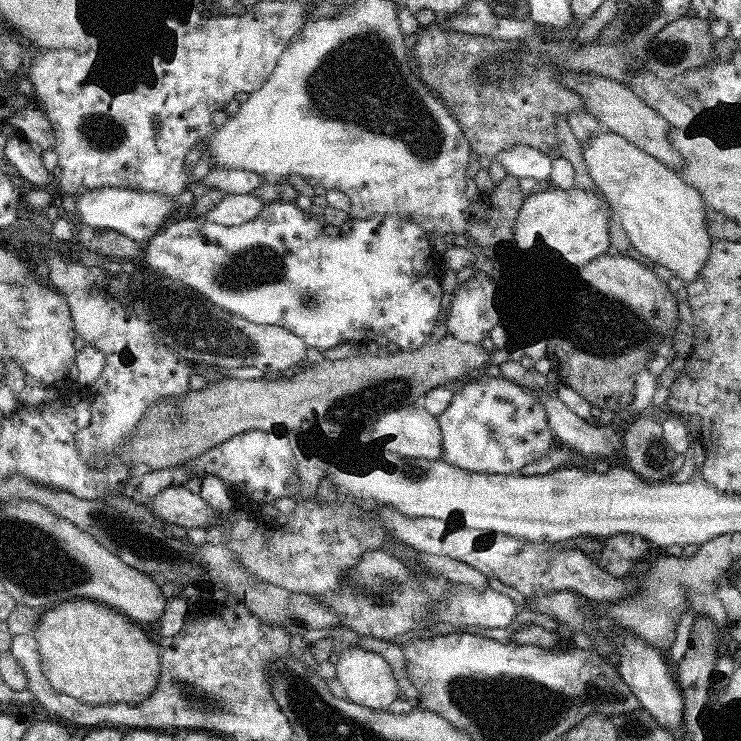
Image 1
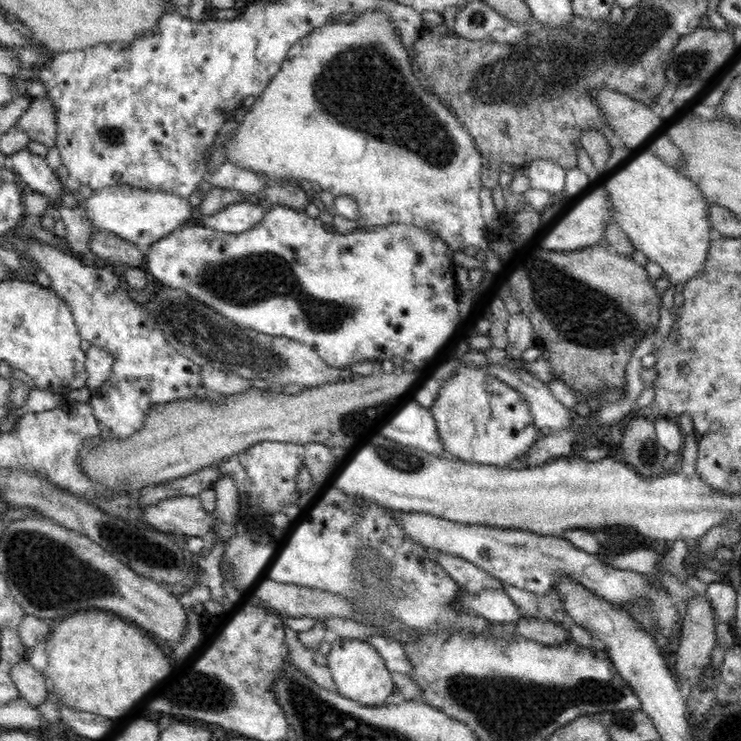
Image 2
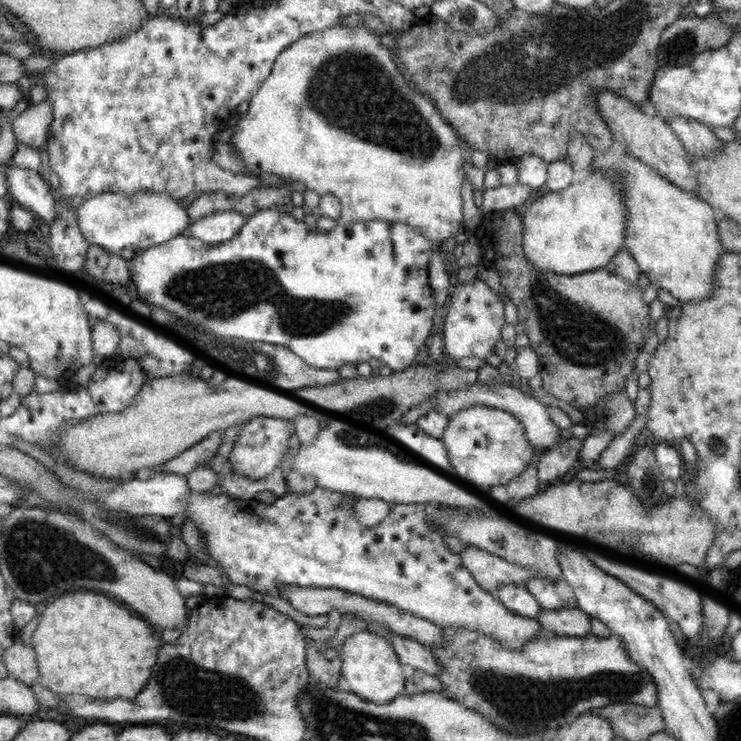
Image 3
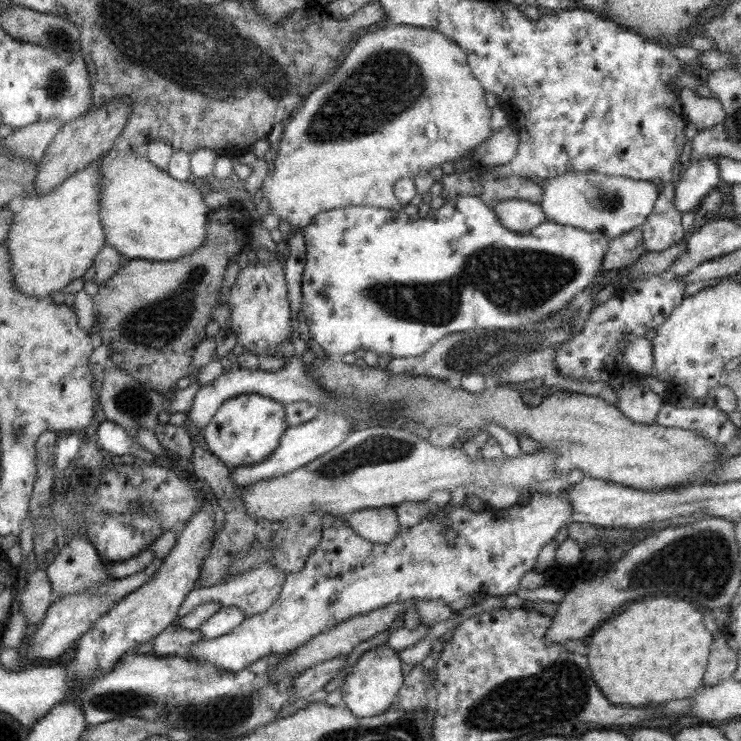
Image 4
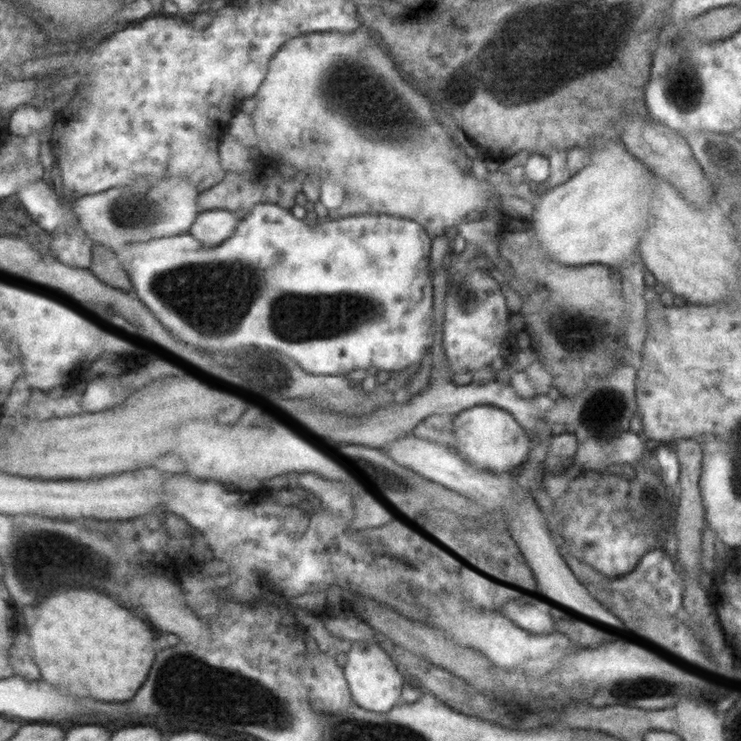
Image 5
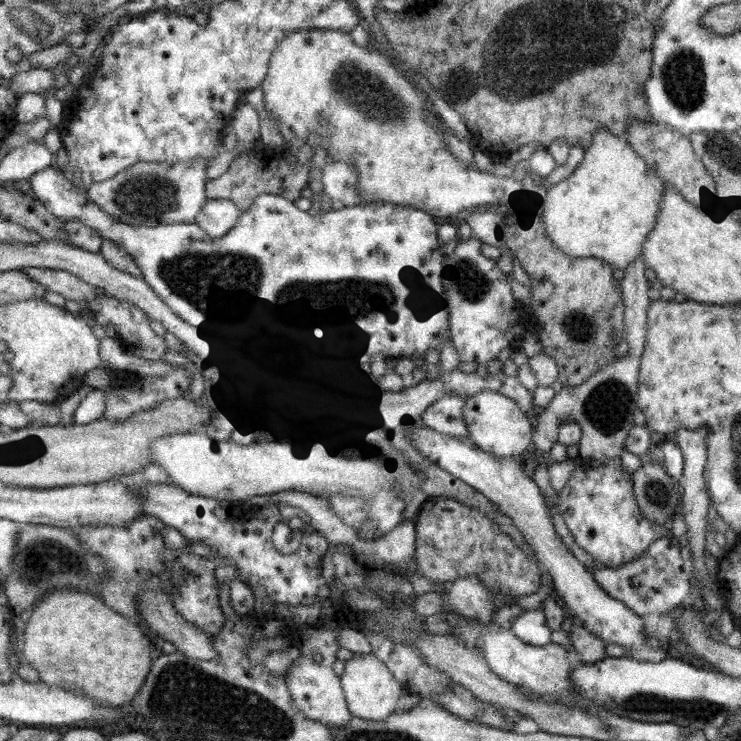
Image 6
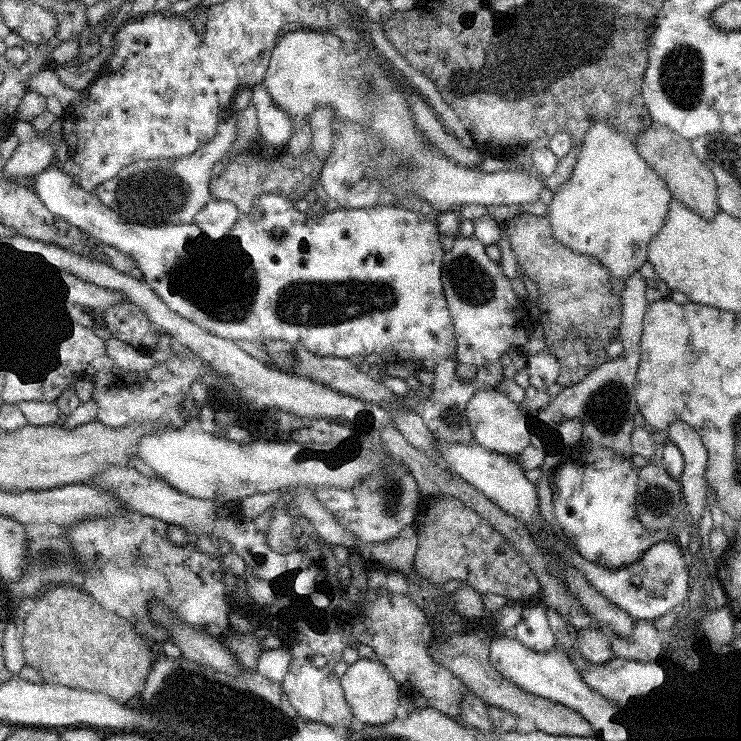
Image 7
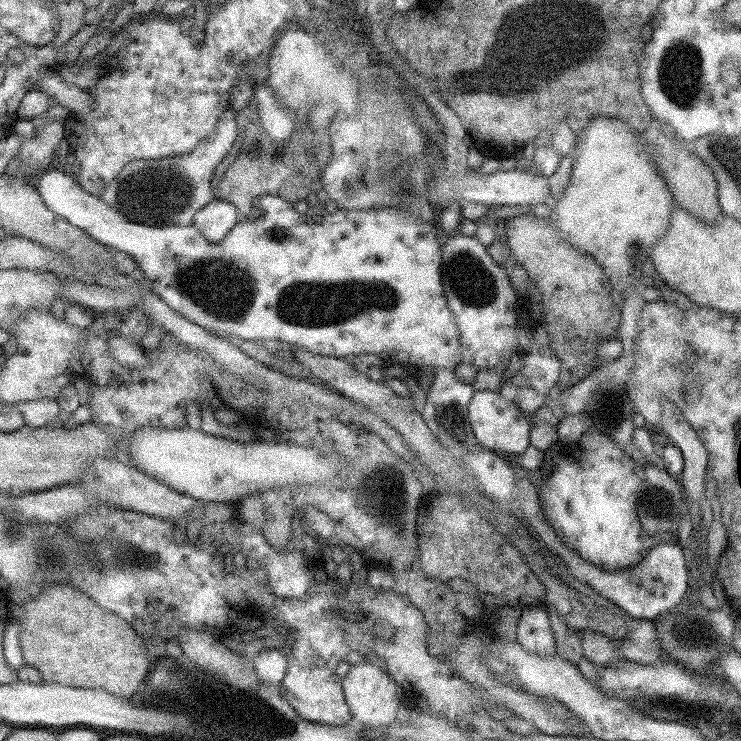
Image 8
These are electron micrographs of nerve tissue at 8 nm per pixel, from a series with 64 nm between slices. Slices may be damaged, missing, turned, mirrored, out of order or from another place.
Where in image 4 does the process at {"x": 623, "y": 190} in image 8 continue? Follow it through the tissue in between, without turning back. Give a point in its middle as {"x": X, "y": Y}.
{"x": 144, "y": 214}

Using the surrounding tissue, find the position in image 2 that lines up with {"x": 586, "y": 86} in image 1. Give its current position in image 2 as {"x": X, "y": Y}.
{"x": 598, "y": 98}

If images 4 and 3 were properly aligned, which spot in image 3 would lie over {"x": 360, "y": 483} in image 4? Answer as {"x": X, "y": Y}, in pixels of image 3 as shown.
{"x": 386, "y": 470}

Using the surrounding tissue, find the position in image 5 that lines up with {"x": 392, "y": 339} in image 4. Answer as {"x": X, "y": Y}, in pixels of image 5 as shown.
{"x": 339, "y": 355}

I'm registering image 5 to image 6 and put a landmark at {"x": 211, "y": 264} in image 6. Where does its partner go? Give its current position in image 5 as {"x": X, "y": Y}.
{"x": 204, "y": 277}

